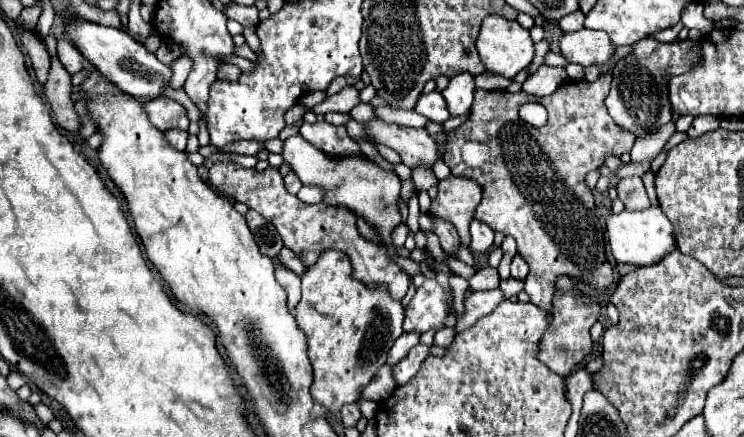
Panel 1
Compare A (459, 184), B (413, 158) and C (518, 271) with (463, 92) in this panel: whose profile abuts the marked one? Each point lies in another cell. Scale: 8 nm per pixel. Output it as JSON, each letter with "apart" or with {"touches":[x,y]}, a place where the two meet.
{"A":"apart","B":"apart","C":"apart"}

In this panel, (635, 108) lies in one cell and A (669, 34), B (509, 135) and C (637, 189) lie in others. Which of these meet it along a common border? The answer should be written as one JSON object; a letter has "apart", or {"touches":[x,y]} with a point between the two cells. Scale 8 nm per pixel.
{"A":{"touches":[663,42]},"B":{"touches":[609,113]},"C":"apart"}

